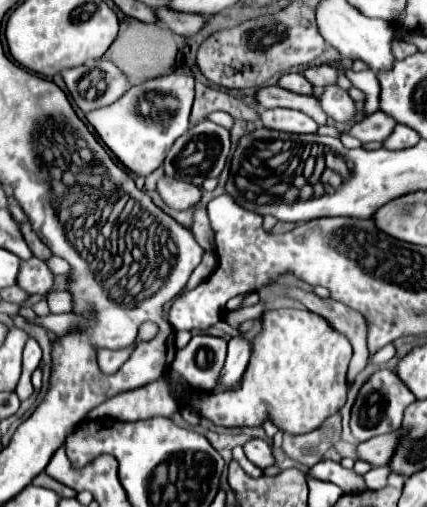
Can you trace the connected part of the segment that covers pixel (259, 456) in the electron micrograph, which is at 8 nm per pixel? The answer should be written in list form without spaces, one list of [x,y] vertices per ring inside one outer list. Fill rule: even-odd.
[[[252,438],[244,444],[244,452],[248,456],[248,460],[252,460],[258,468],[266,468],[266,466],[274,466],[274,458],[272,458],[272,448],[270,444],[266,444],[260,438]]]

